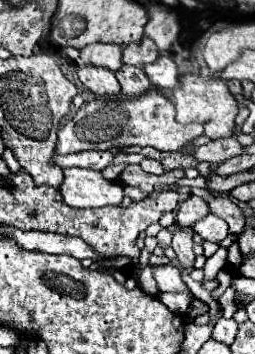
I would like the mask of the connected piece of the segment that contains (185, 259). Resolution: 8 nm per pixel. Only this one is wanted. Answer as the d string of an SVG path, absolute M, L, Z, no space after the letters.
M178 230L174 232L174 240L172 240L172 248L180 260L180 264L184 268L194 268L194 250L192 250L192 232L190 230Z

